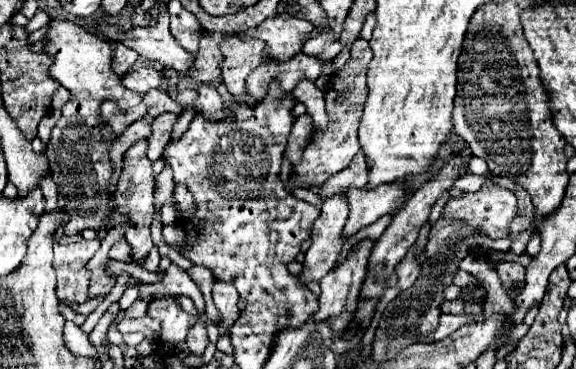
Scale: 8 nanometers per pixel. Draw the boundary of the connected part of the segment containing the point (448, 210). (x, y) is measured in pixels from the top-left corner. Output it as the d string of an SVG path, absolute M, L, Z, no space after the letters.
M491 181L483 183L477 193L465 193L461 199L451 199L445 205L443 217L463 219L483 235L501 239L507 235L507 225L515 217L517 199L509 189L503 189Z

